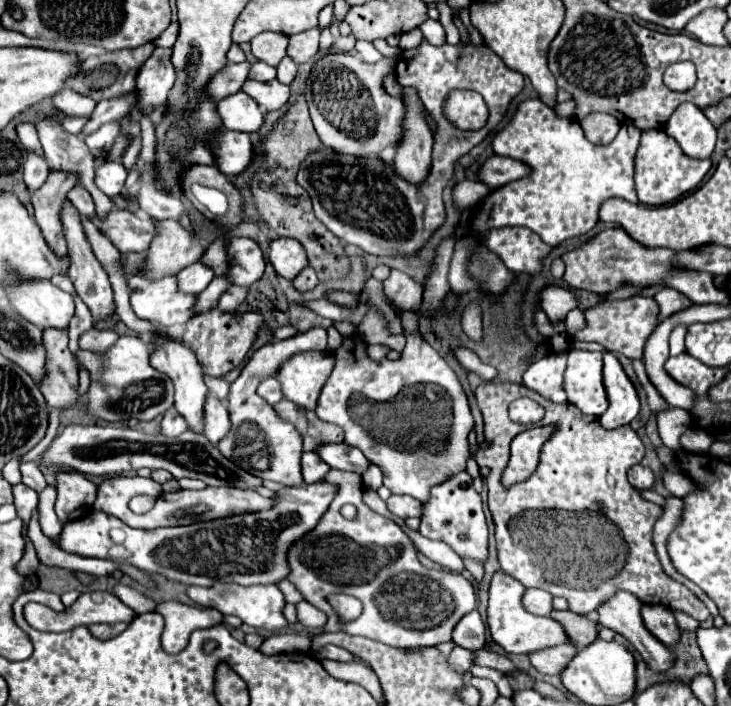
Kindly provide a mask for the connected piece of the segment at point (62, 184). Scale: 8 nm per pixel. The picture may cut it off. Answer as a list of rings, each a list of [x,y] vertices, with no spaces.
[[[54,169],[48,175],[46,183],[30,195],[36,211],[36,223],[42,231],[42,237],[58,257],[64,257],[66,253],[64,235],[60,229],[60,217],[58,217],[60,205],[66,199],[66,193],[76,185],[76,181],[78,181],[76,173],[60,173]]]

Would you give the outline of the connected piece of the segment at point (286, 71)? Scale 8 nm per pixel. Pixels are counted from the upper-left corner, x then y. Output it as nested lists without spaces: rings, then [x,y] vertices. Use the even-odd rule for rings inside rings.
[[[286,55],[286,57],[278,63],[276,71],[278,71],[278,81],[288,85],[288,83],[294,79],[294,75],[296,75],[296,63]]]

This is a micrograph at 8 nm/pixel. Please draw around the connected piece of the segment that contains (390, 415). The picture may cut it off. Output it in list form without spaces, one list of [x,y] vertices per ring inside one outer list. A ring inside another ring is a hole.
[[[404,311],[402,325],[408,335],[408,341],[402,351],[402,357],[396,361],[372,361],[366,355],[366,343],[362,343],[358,335],[344,337],[342,347],[334,353],[336,369],[332,371],[332,377],[328,377],[320,393],[320,405],[316,407],[316,415],[326,423],[334,423],[344,429],[344,441],[360,449],[370,463],[376,463],[382,469],[384,485],[392,493],[410,495],[422,503],[428,503],[432,487],[442,485],[444,481],[466,469],[466,461],[470,457],[468,433],[474,427],[474,419],[470,415],[468,399],[456,373],[422,339],[416,311]]]

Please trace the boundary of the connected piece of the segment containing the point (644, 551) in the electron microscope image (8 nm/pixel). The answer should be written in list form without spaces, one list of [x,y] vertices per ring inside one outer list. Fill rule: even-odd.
[[[498,381],[482,383],[476,389],[476,401],[484,417],[484,437],[490,443],[490,447],[476,451],[476,463],[480,467],[490,469],[486,477],[488,505],[496,525],[498,559],[504,573],[520,581],[524,587],[538,587],[538,589],[550,591],[554,597],[564,597],[568,601],[568,609],[578,615],[596,611],[596,607],[602,605],[602,601],[614,595],[614,593],[598,593],[600,585],[610,585],[614,591],[628,591],[634,597],[638,597],[640,603],[664,605],[672,611],[688,613],[696,621],[704,621],[710,615],[706,605],[690,589],[672,581],[660,567],[660,561],[652,545],[652,525],[660,517],[662,507],[644,501],[626,479],[628,467],[640,463],[644,457],[644,445],[630,425],[604,429],[596,417],[580,413],[574,405],[552,403],[540,397],[536,391],[518,383],[498,383]],[[514,395],[530,397],[536,403],[540,403],[546,409],[546,415],[538,425],[556,423],[558,431],[542,445],[540,463],[536,471],[526,481],[506,489],[502,485],[502,473],[510,459],[510,441],[520,431],[526,431],[526,425],[518,425],[508,419],[508,405]],[[542,511],[570,511],[580,515],[540,515]]]

